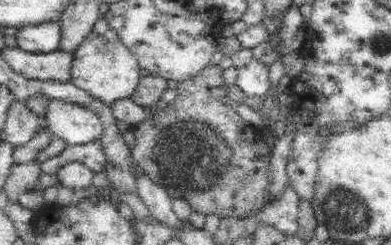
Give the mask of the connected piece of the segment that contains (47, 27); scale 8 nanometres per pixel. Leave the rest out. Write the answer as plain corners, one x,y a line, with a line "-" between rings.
46,21
35,25
26,25
16,34
18,47
32,54
46,54
55,52
62,39
60,23

